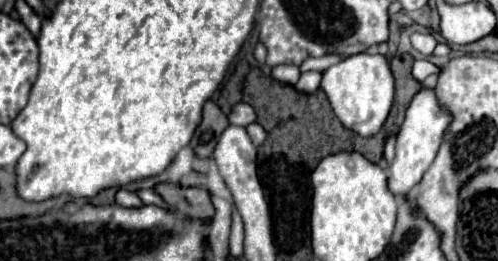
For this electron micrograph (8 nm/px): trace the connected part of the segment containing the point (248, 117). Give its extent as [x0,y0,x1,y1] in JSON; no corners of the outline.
[229,103,257,127]

